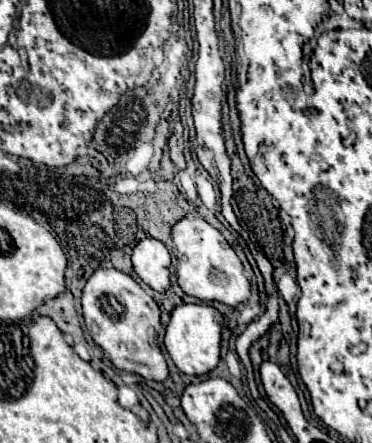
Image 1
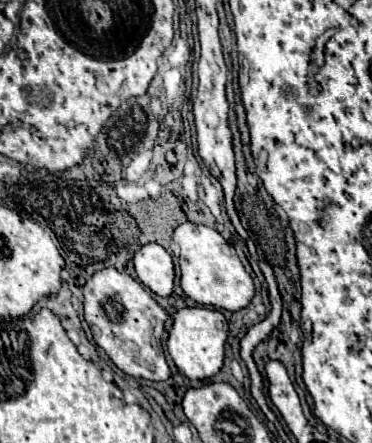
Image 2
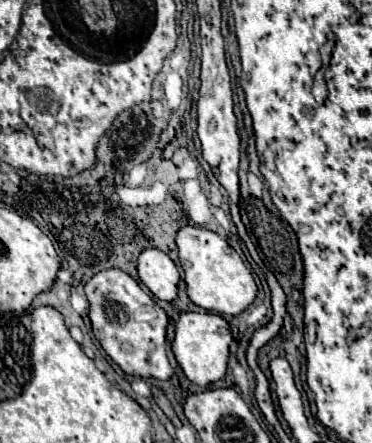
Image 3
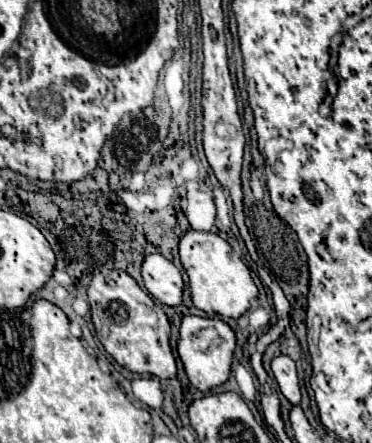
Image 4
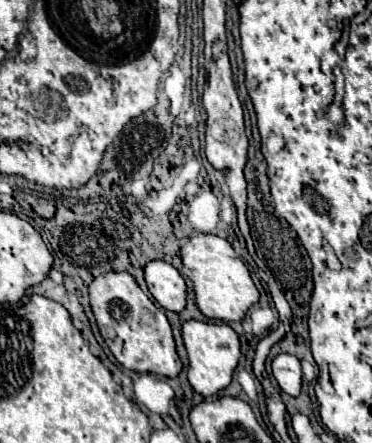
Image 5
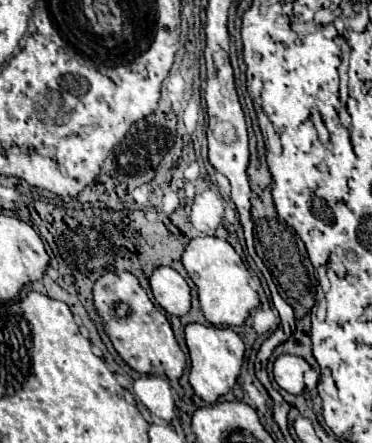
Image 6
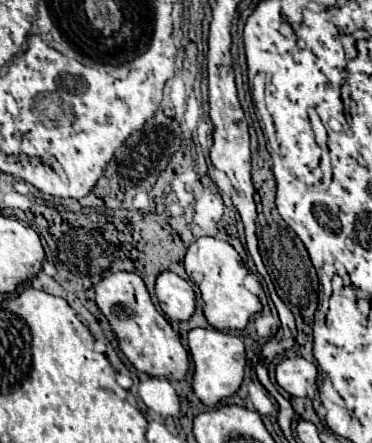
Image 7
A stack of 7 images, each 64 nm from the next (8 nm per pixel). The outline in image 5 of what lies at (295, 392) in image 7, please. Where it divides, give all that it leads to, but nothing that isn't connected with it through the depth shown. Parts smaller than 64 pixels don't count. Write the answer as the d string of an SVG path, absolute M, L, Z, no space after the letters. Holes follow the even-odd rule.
M278 354L272 360L272 374L278 382L278 386L282 388L282 392L286 392L288 396L298 396L300 388L302 388L302 368L300 368L300 360L292 354Z

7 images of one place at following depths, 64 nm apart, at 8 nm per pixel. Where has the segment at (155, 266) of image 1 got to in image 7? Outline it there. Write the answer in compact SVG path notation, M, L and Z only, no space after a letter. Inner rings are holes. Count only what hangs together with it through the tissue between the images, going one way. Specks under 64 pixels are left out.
M162 272L156 278L156 296L160 308L172 320L188 320L194 312L192 286L174 272Z

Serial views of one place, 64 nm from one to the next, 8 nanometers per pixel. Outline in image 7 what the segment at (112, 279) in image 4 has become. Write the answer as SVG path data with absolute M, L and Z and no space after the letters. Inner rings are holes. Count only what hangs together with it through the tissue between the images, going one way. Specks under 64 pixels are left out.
M116 272L96 284L96 304L108 318L120 350L128 362L150 376L164 376L168 380L182 380L188 372L188 352L180 344L172 326L150 300L144 280L134 272Z

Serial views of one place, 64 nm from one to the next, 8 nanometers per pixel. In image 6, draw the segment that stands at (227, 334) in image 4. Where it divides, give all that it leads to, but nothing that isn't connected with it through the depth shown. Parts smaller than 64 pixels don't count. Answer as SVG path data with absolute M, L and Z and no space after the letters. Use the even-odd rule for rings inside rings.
M196 322L186 326L184 338L192 360L190 384L204 402L216 402L218 396L230 392L232 386L236 384L236 378L242 368L242 358L244 358L244 342L232 328L212 326L212 324L204 326Z

